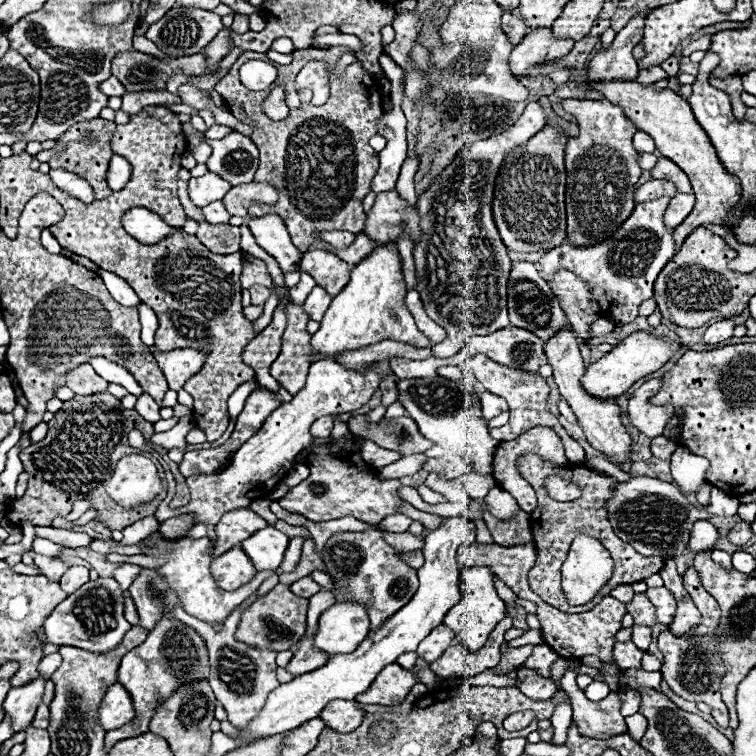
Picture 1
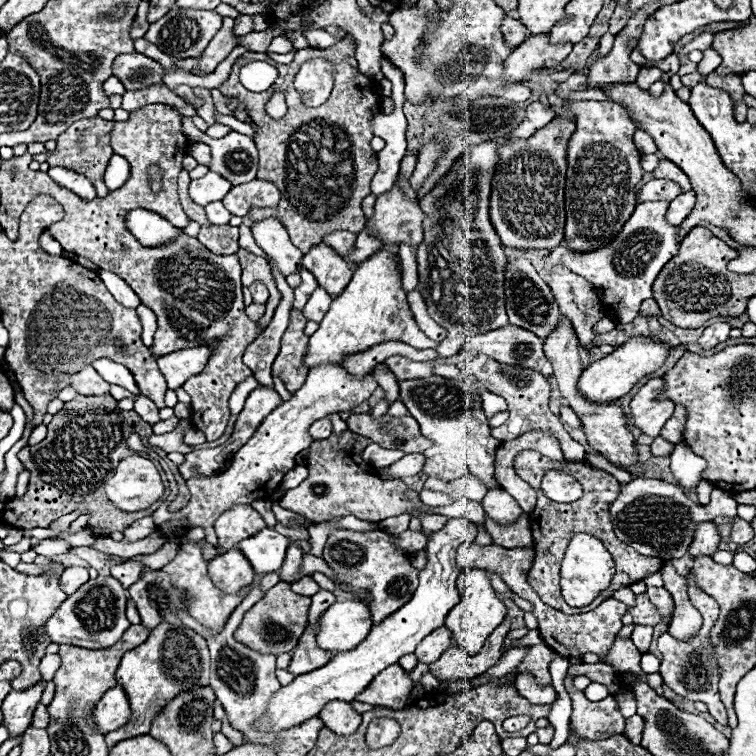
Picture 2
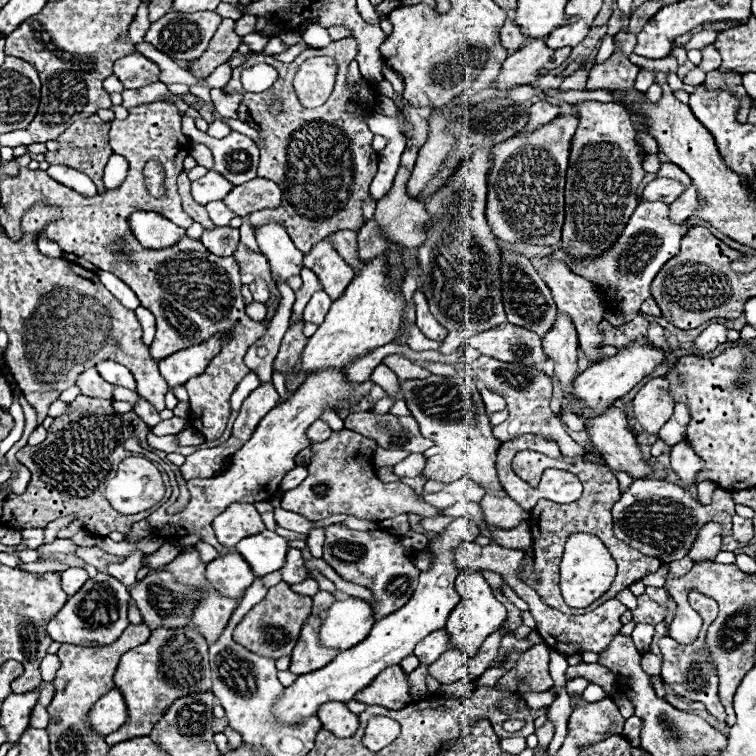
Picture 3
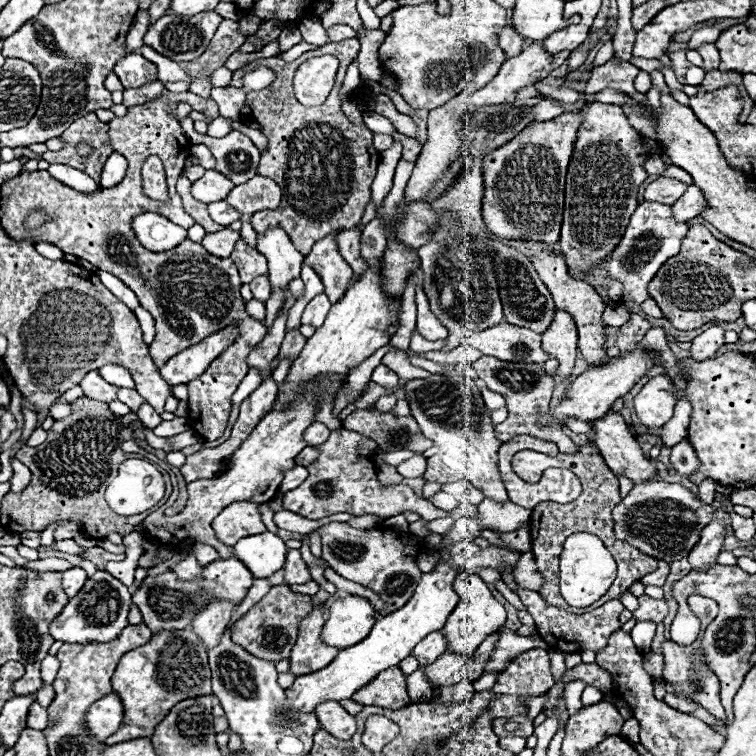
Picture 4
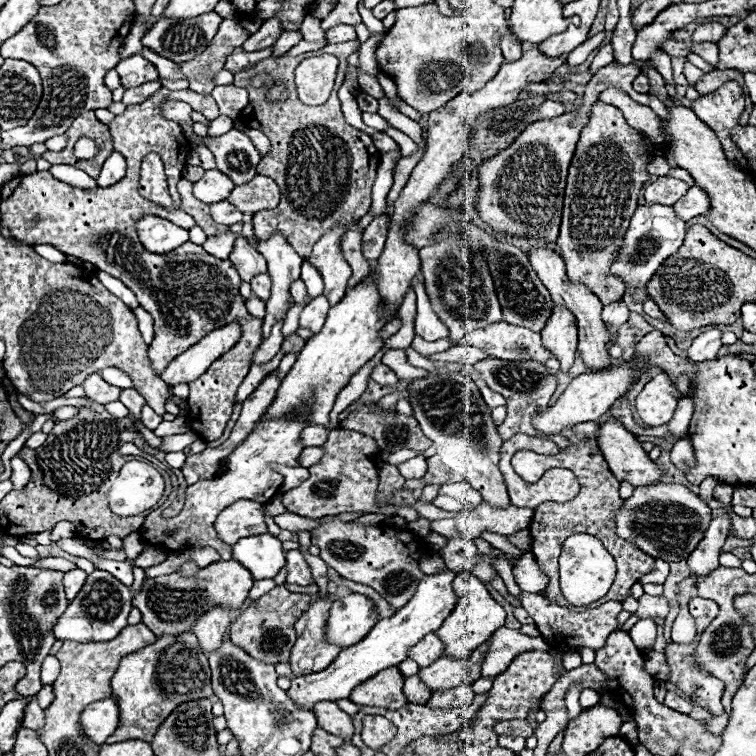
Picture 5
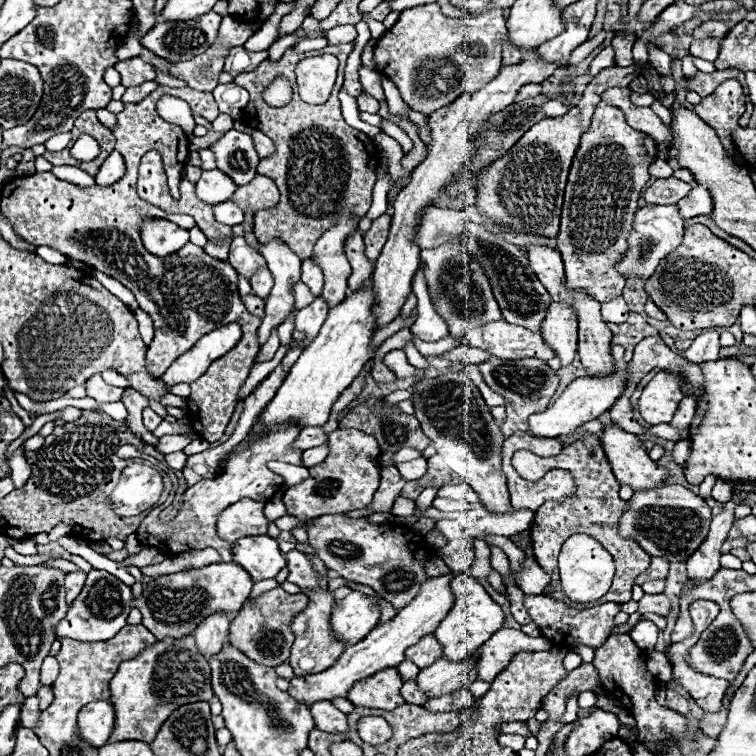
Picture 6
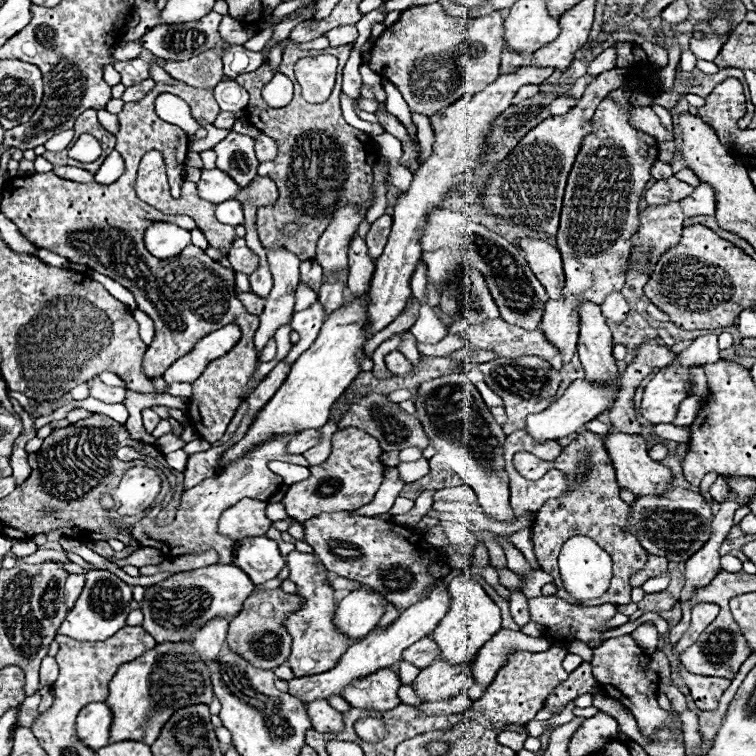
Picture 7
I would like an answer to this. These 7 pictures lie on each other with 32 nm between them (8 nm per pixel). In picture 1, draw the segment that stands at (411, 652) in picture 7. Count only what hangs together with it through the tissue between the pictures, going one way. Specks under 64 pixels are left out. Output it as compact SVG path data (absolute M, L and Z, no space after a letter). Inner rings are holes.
M440 624L420 642L416 654L420 658L424 658L424 662L430 664L436 658L440 658L440 654L452 644L452 640L454 640L454 632L450 628L446 628L444 624Z

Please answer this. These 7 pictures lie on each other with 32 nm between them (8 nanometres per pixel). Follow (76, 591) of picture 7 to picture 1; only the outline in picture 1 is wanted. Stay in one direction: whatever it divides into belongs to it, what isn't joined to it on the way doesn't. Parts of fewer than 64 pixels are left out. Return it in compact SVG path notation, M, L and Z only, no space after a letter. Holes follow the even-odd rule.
M70 566L64 576L60 578L60 586L66 594L74 594L84 582L88 582L88 568L84 566Z

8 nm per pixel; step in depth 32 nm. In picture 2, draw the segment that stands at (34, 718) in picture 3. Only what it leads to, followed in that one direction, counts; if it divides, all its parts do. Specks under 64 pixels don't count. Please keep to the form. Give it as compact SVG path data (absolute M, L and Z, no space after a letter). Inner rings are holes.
M38 704L38 706L36 706L30 726L40 726L40 728L46 728L46 726L48 726L48 710L46 710L44 704Z

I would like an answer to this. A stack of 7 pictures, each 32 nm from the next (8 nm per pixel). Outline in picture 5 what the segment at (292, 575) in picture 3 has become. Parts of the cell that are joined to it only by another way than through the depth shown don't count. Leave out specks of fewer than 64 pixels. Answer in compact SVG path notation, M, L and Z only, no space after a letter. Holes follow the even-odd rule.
M300 550L286 552L286 568L288 568L288 576L286 576L288 582L298 584L298 586L316 584L314 576L312 576L312 570L310 570L310 566L304 560L304 556L302 556Z

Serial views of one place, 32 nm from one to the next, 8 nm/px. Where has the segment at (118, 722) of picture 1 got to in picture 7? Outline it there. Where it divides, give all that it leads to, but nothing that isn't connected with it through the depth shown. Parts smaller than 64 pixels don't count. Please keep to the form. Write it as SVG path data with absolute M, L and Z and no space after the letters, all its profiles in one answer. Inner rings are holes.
M92 702L84 706L76 718L76 734L84 746L92 746L98 750L108 744L112 726L112 712L104 702Z

